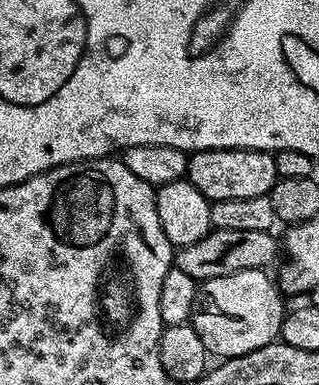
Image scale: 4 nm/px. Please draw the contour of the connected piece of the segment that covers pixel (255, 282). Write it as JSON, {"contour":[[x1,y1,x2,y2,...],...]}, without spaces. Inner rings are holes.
{"contour":[[247,269,227,277,206,279,198,286,191,325,210,356,221,361,239,357,280,336,287,304,280,286,265,275,268,274,264,270]]}

